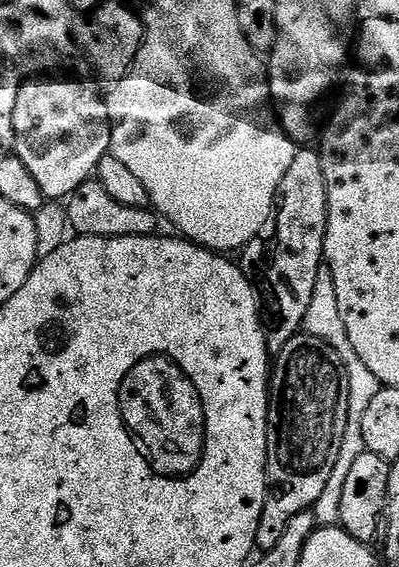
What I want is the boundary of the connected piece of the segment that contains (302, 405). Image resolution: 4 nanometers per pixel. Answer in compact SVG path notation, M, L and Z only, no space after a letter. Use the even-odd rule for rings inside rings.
M299 332L277 354L273 368L269 373L269 408L267 410L267 487L268 495L261 519L257 523L255 549L266 551L277 547L289 528L289 523L297 515L314 510L329 475L333 475L333 466L337 464L337 454L341 452L341 443L347 430L349 415L349 379L341 363L341 355L321 339L308 333Z

